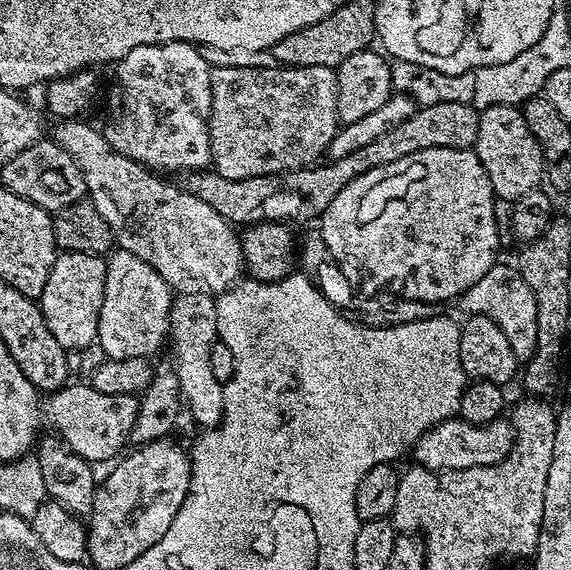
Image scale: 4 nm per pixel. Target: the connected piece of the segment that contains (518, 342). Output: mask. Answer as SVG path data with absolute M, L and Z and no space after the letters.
M494 263L492 268L459 297L459 305L469 316L486 316L491 318L507 334L507 342L511 342L511 350L515 350L518 362L527 362L535 354L535 346L539 338L539 325L535 322L535 294L531 294L531 286L523 282L523 274L512 263Z

